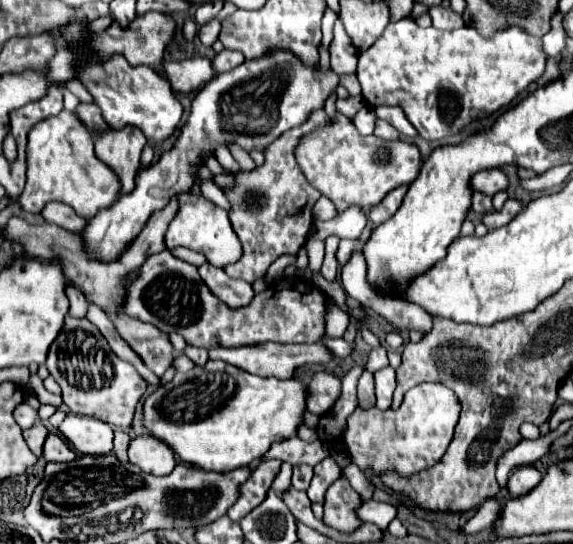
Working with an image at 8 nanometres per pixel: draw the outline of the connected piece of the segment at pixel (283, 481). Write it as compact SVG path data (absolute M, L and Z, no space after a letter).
M283 463L281 467L281 473L277 475L277 479L273 481L273 491L277 491L277 495L281 495L283 491L287 491L291 487L291 465L289 463Z

